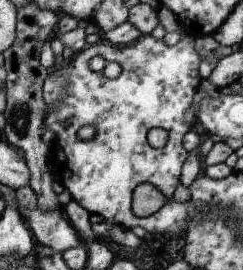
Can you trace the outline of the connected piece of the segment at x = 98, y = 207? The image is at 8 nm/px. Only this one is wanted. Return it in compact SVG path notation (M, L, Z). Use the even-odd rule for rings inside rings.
M150 34L142 36L136 42L130 43L129 45L121 46L110 44L110 42L101 39L96 44L87 46L82 51L75 54L72 59L66 60L61 70L57 71L54 68L50 70L50 74L46 77L46 80L43 84L44 88L46 89L46 97L44 98L47 98L46 102L48 102L48 113L47 117L45 118L45 129L50 129L52 132L54 132L57 141L56 147L58 149L66 150L66 168L68 168L68 170L64 170L63 174L60 176L61 184L65 188L68 188L71 198L78 202L80 206L83 206L91 215L99 214L106 222L111 223L112 225L119 225L125 229L131 229L134 228L134 226L142 226L142 228L145 228L147 232L170 232L171 235L172 233L180 232L181 227L185 225L186 222L190 224L195 212L197 211L197 207L194 207L190 201L186 203L175 202L171 200L171 197L172 194L174 194L174 190L178 188L178 184L181 183L181 170L188 155L188 151L183 145L183 138L189 130L190 124L187 125L187 123L184 122L184 113L186 110L188 110L188 108L190 108L190 106L192 106L192 103L195 102L196 92L199 90L200 83L203 79L199 71L200 61L200 55L195 49L194 39L182 38L182 40L178 42L176 46L170 47L166 46L163 40L156 40ZM96 55L102 56L106 62L118 62L118 64L121 66L121 72L119 76L114 79L110 79L104 75L103 71L92 71L88 67L88 62L90 62L90 59L94 58ZM62 92L64 92L64 94L62 102L60 102L60 107L58 110L56 110L56 112L51 112L50 108L52 104L54 104L56 100L60 98L60 94L62 94ZM84 125L94 125L96 127L96 134L94 135L94 138L91 138L90 140L80 140L77 137L78 129ZM154 127L164 128L164 130L168 132L166 145L161 149L153 148L146 139L147 132ZM144 182L150 182L150 184L153 184L158 190L160 190L160 192L162 192L162 194L165 195L167 201L164 206L162 206L152 215L148 217L138 217L137 215L134 215L134 212L132 211L132 192L134 192L134 188L136 188L138 184L144 184Z

